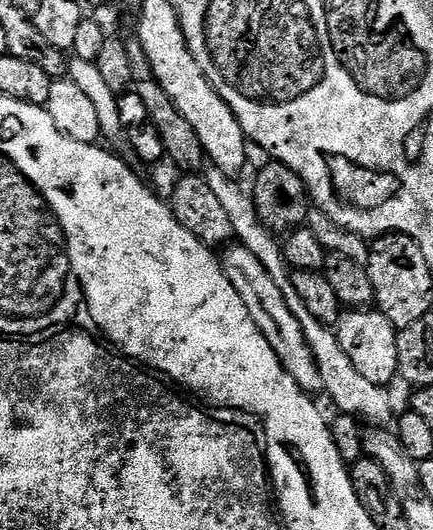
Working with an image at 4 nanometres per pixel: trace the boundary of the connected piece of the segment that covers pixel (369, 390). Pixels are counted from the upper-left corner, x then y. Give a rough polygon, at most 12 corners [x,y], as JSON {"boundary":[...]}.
{"boundary":[[207,169],[235,237],[288,297],[341,413],[387,425],[392,396],[296,296],[281,241],[233,177]]}

